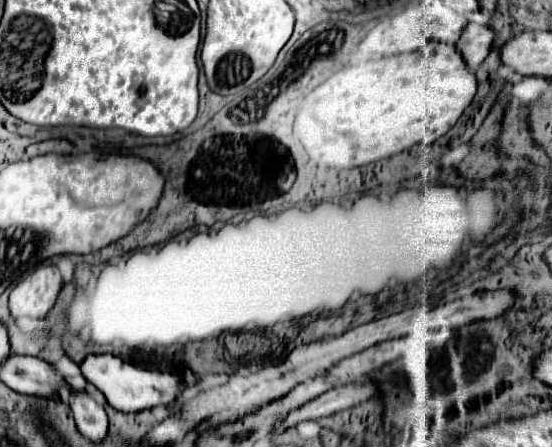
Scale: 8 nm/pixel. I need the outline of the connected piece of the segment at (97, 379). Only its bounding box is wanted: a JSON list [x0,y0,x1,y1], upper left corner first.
[81,355,199,411]

